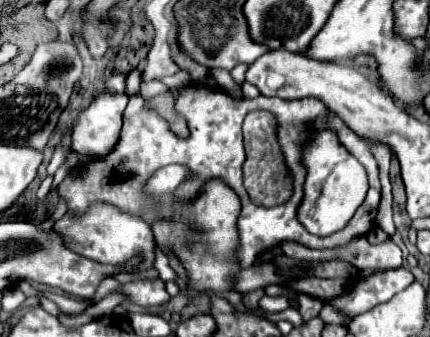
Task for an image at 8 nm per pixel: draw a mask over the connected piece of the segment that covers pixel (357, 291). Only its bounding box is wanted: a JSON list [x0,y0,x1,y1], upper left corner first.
[330,267,414,317]

